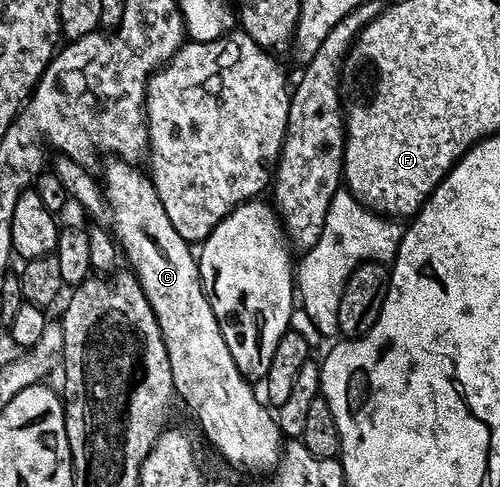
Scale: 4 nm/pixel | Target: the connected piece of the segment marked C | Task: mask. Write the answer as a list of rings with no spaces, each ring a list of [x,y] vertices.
[[[108,161],[111,162],[103,169],[101,188],[111,209],[109,221],[113,226],[113,236],[122,256],[123,253],[127,256],[127,261],[131,264],[128,266],[139,280],[139,286],[145,291],[145,299],[149,299],[149,307],[153,307],[155,318],[161,327],[178,400],[183,400],[195,412],[204,435],[215,444],[216,451],[229,464],[244,465],[247,469],[270,470],[279,464],[285,448],[285,438],[279,432],[279,422],[273,416],[272,410],[260,398],[260,402],[255,398],[255,393],[251,390],[252,382],[243,377],[229,353],[225,339],[222,338],[221,327],[218,326],[217,316],[213,313],[209,299],[199,282],[199,262],[192,246],[185,239],[181,239],[181,235],[177,235],[177,227],[169,223],[169,215],[165,215],[165,207],[161,207],[161,199],[150,176],[144,170],[142,173],[138,169],[140,166],[130,161]]]

